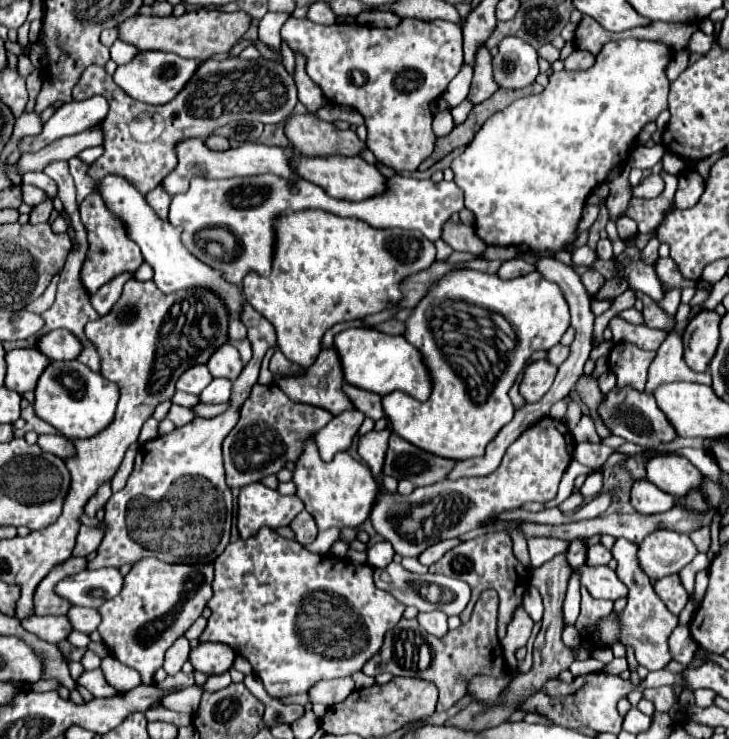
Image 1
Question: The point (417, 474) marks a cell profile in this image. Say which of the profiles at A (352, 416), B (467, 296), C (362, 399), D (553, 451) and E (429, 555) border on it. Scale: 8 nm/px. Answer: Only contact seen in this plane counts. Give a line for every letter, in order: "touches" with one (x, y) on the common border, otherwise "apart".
A: apart
B: touches (423, 448)
C: apart
D: touches (385, 453)
E: apart

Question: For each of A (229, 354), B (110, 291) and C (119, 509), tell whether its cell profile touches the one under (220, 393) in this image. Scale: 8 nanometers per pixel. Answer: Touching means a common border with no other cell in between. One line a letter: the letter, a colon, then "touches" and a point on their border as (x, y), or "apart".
A: touches (224, 376)
B: apart
C: touches (230, 391)

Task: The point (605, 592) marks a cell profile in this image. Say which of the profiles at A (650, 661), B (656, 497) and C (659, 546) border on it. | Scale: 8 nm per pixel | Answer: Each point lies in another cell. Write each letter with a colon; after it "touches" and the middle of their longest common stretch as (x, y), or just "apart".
A: touches (621, 582)
B: apart
C: apart

